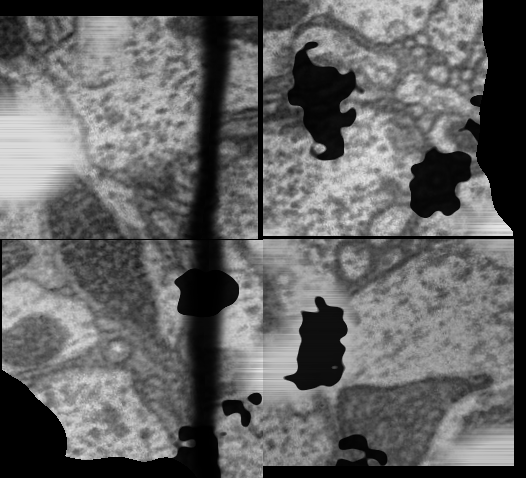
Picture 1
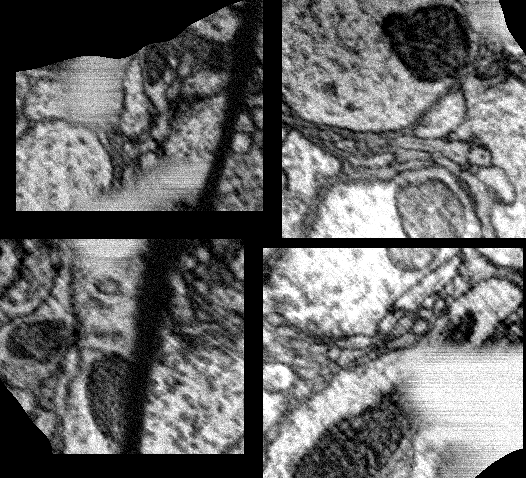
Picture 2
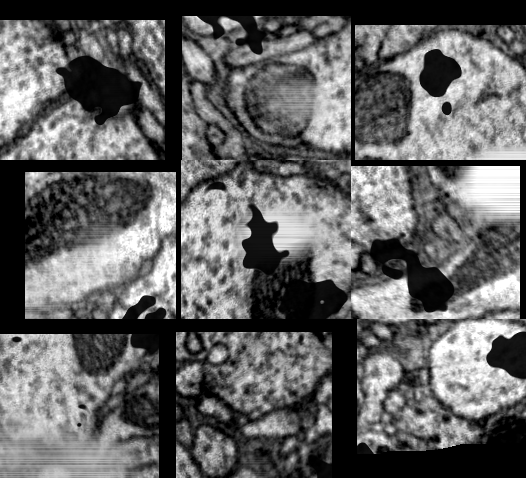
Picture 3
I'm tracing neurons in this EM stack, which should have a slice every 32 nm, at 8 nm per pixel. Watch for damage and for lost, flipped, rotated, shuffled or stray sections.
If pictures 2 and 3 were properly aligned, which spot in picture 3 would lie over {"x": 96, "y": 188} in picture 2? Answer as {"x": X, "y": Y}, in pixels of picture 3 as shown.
{"x": 459, "y": 341}

